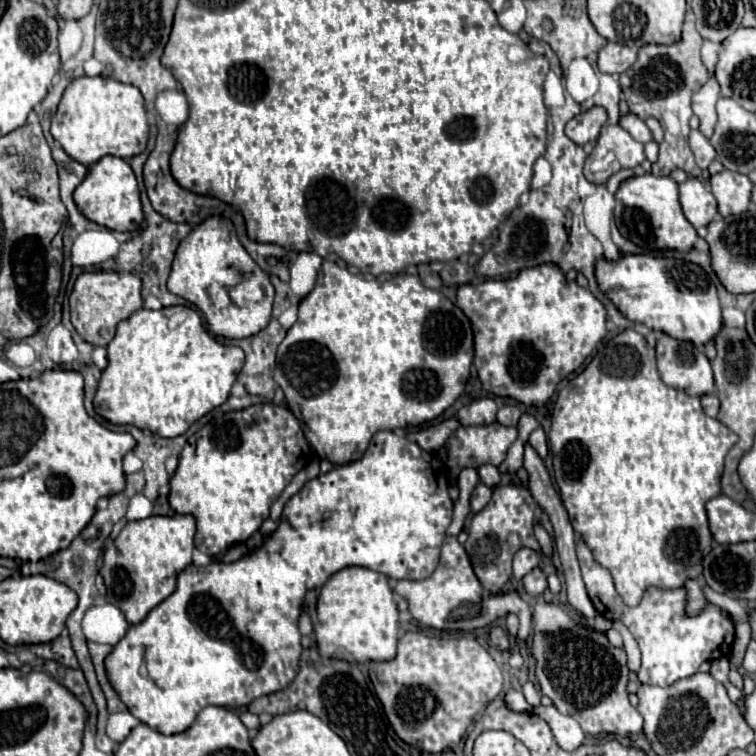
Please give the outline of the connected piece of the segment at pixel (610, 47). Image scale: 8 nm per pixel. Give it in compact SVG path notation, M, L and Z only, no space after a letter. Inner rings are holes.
M608 42L598 52L598 68L606 74L622 74L636 62L636 52L628 46Z

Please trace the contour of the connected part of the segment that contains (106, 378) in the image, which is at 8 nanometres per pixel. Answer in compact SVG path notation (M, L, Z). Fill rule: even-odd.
M170 306L162 310L138 310L118 324L114 340L108 344L108 366L102 372L94 398L96 412L115 425L133 425L164 438L184 434L196 420L218 408L230 396L238 372L244 366L244 350L216 342L204 328L200 314L188 306Z

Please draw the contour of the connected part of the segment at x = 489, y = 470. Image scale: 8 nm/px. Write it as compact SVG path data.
M480 466L478 468L478 476L480 476L480 482L490 486L490 488L500 482L500 472L498 472L496 466Z

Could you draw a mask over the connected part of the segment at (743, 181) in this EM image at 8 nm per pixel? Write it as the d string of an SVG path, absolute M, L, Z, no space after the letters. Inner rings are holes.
M722 170L714 174L710 178L710 188L718 200L718 212L722 216L732 216L748 210L752 186L752 180L740 172Z

